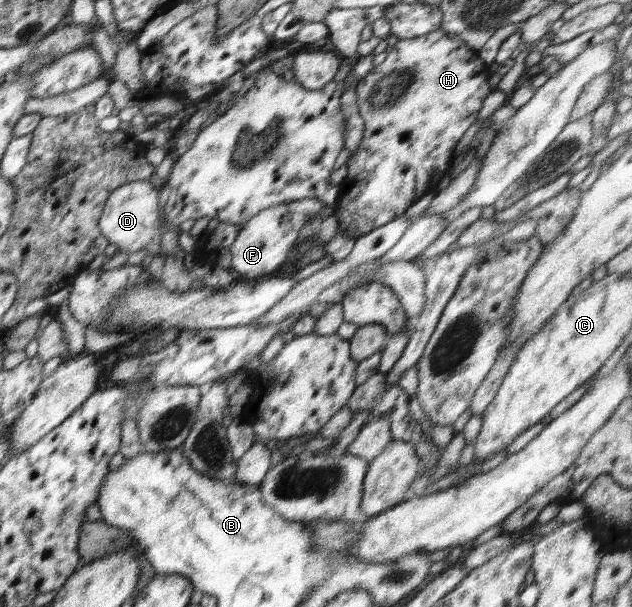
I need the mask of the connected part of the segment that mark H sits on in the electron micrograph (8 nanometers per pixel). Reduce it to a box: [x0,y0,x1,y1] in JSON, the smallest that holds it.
[334,28,492,238]

